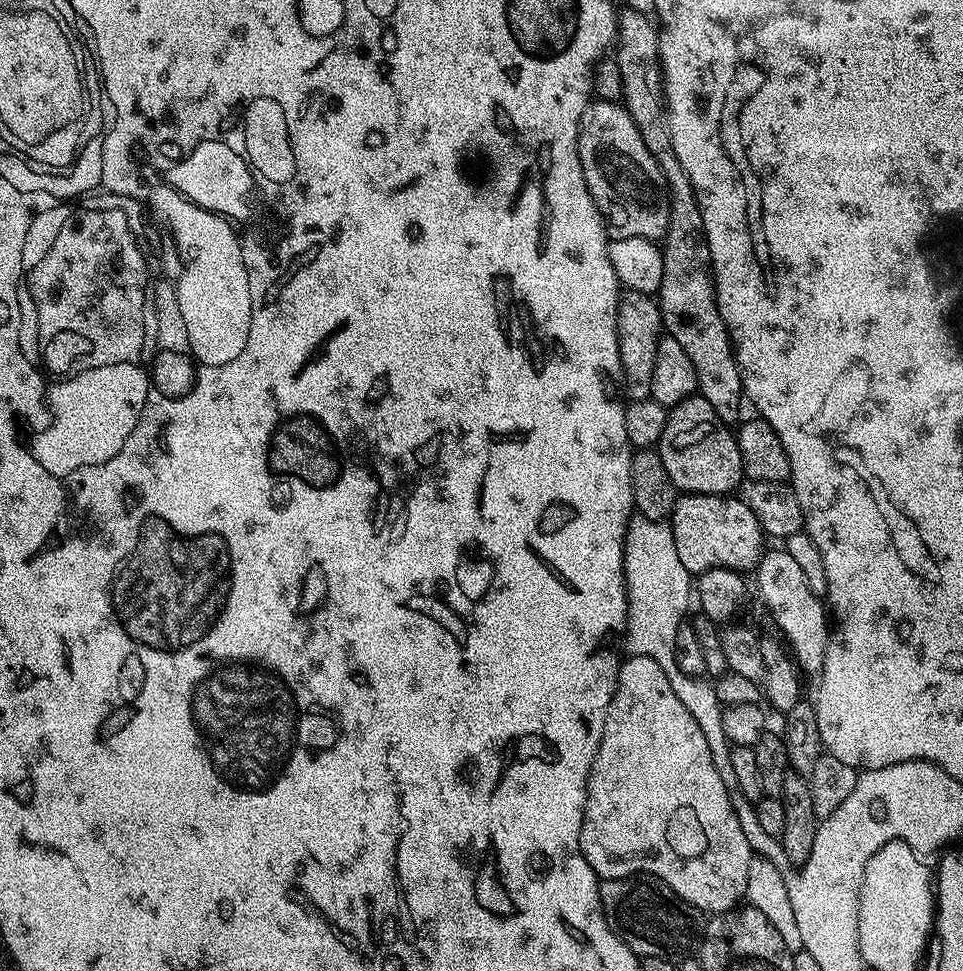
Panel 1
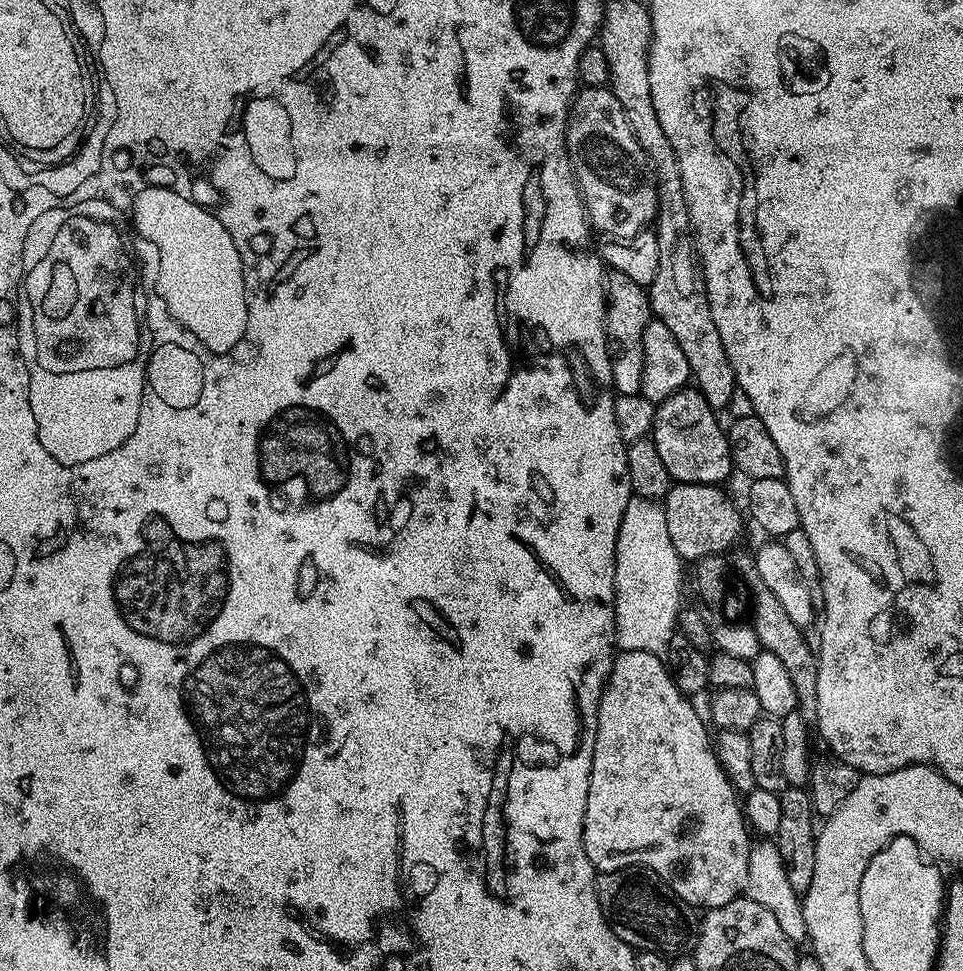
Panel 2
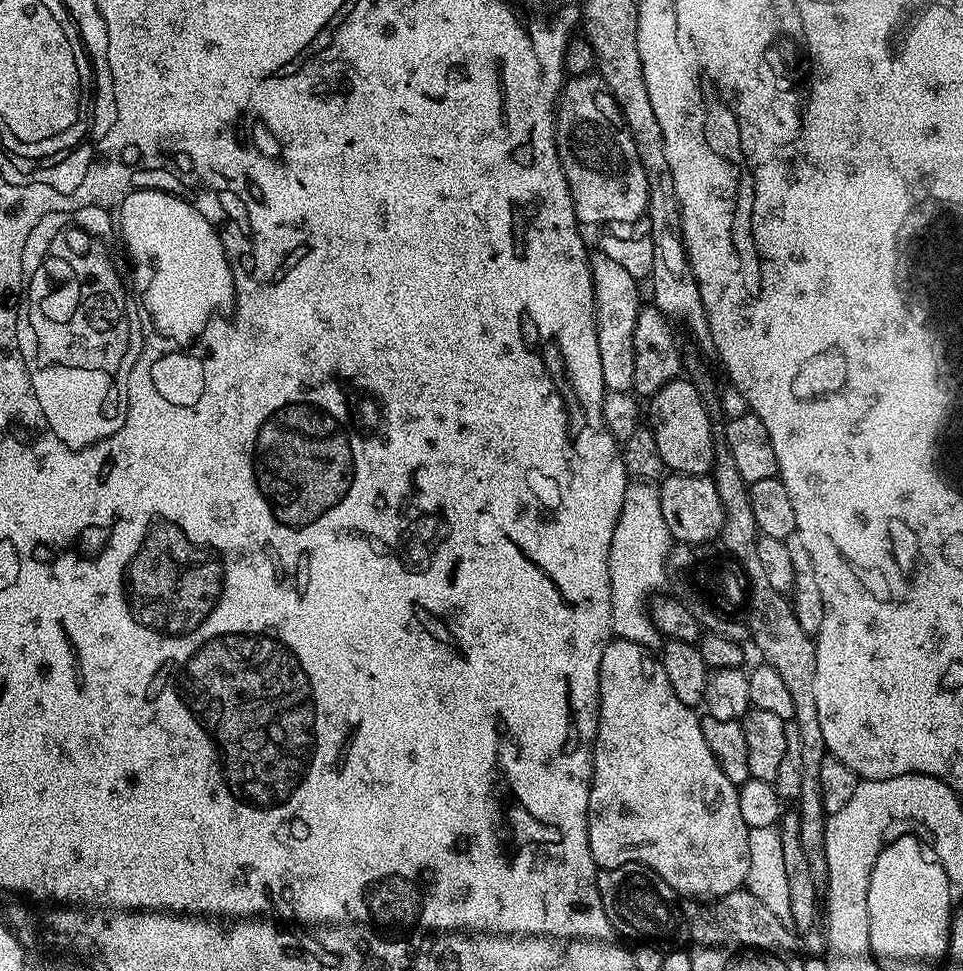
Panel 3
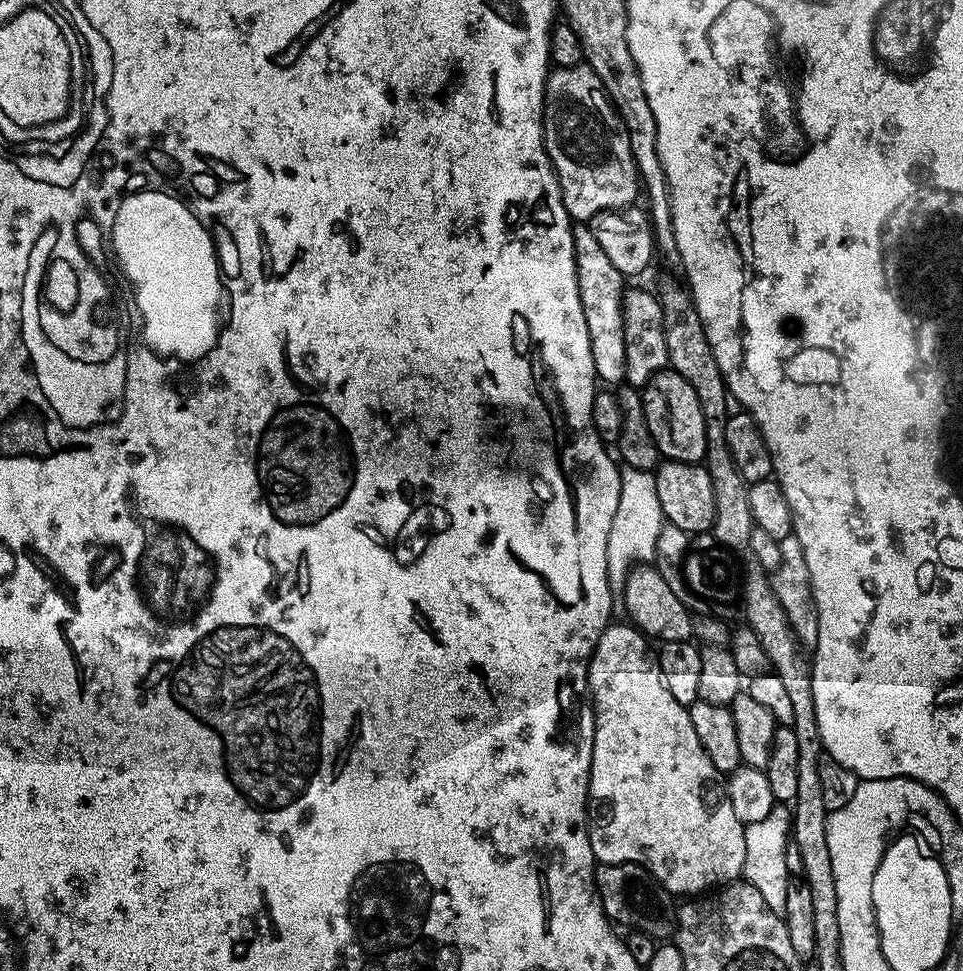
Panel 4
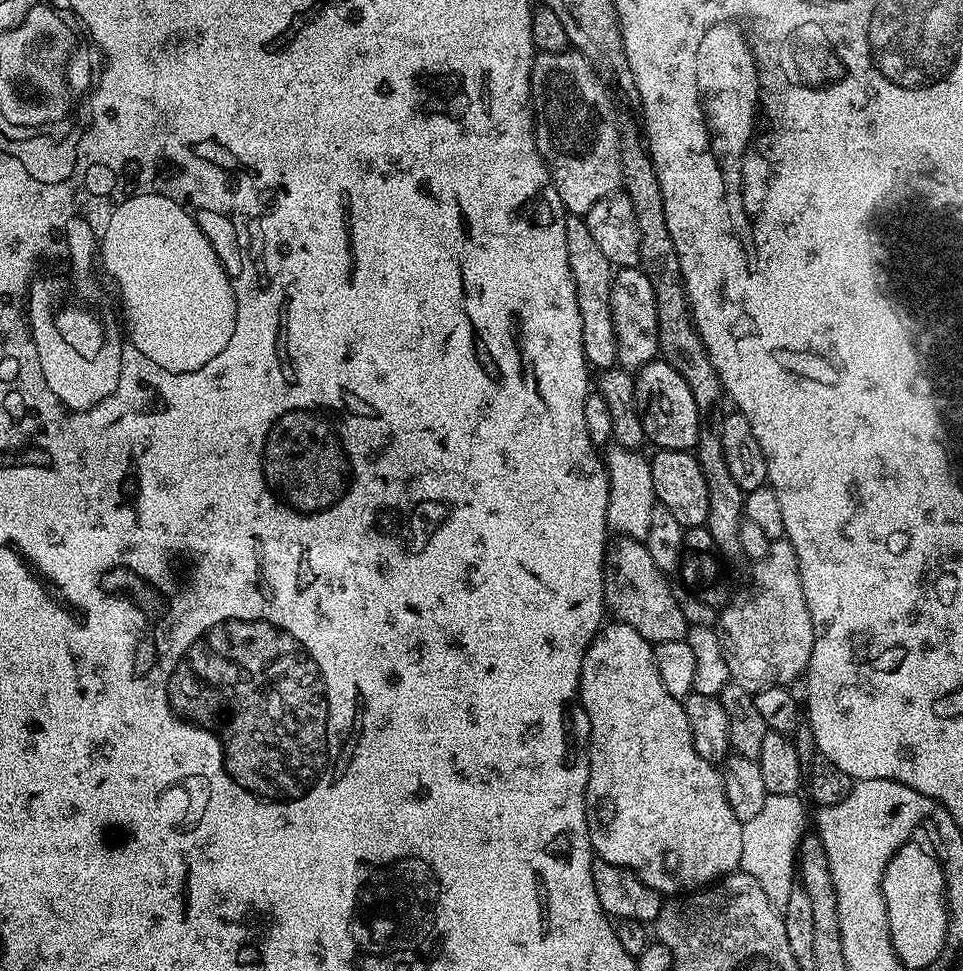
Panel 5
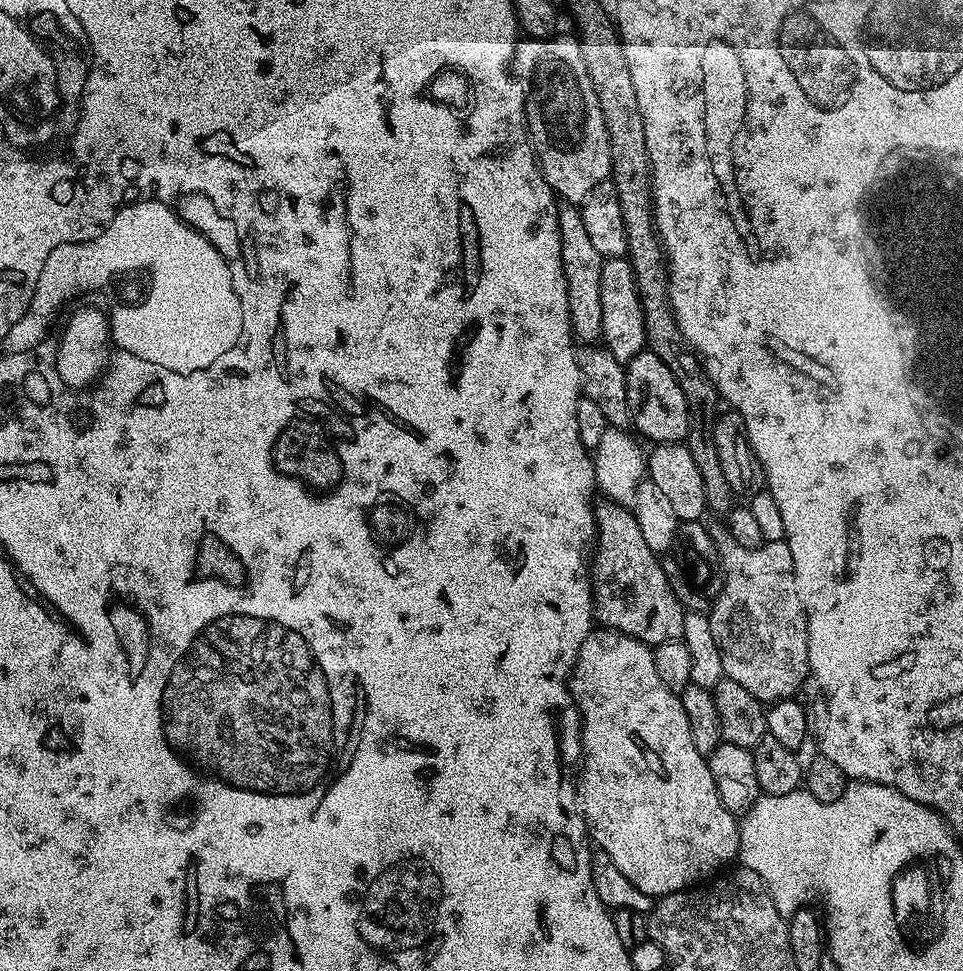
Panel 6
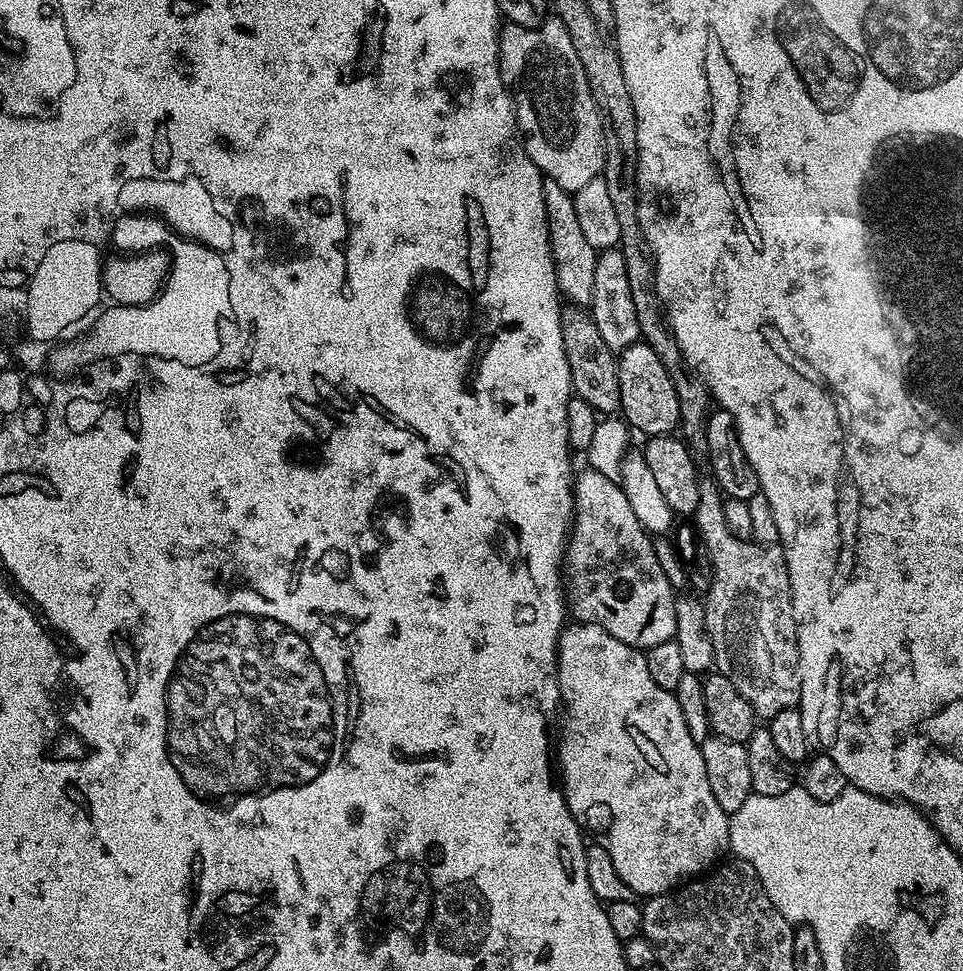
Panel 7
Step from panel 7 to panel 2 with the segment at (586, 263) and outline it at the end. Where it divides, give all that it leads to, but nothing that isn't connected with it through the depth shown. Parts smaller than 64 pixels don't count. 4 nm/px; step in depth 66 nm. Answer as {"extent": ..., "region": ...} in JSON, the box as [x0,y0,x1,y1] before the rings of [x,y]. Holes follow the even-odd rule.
{"extent":[606,271,653,396],"region":[[[609,271],[606,276],[606,331],[613,345],[624,347],[624,356],[612,361],[612,387],[619,395],[638,396],[644,369],[644,331],[653,319],[648,289],[643,284],[626,278],[626,274]]]}

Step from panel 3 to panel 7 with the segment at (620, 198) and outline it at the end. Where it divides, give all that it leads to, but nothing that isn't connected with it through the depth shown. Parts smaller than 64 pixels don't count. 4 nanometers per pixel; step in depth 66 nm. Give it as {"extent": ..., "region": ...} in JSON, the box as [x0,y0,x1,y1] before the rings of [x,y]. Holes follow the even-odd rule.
{"extent":[500,18,604,194],"region":[[[549,18],[540,25],[539,28],[523,28],[517,24],[505,23],[500,30],[500,77],[504,79],[504,83],[514,93],[514,103],[516,106],[516,126],[523,139],[526,154],[534,162],[534,166],[538,166],[541,173],[547,179],[558,182],[558,186],[562,186],[562,190],[575,194],[578,190],[582,190],[582,186],[586,186],[586,182],[590,182],[595,176],[601,175],[604,171],[604,140],[603,127],[600,125],[599,110],[595,104],[595,100],[590,90],[590,83],[587,81],[586,71],[582,68],[582,62],[578,60],[577,51],[574,50],[574,44],[570,40],[570,34],[567,33],[566,26],[557,18]]]}

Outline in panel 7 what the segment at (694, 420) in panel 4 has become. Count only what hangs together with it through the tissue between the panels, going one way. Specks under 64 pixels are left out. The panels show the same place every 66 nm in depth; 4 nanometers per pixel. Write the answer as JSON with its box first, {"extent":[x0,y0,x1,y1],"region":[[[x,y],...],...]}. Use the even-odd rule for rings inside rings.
{"extent":[616,342,680,437],"region":[[[637,342],[619,353],[616,369],[620,391],[620,412],[629,429],[637,433],[644,432],[645,437],[675,433],[680,428],[680,403],[678,394],[674,390],[674,382],[666,366],[662,366],[662,358],[658,358],[658,354],[654,354],[654,350],[650,350],[648,344]]]}

